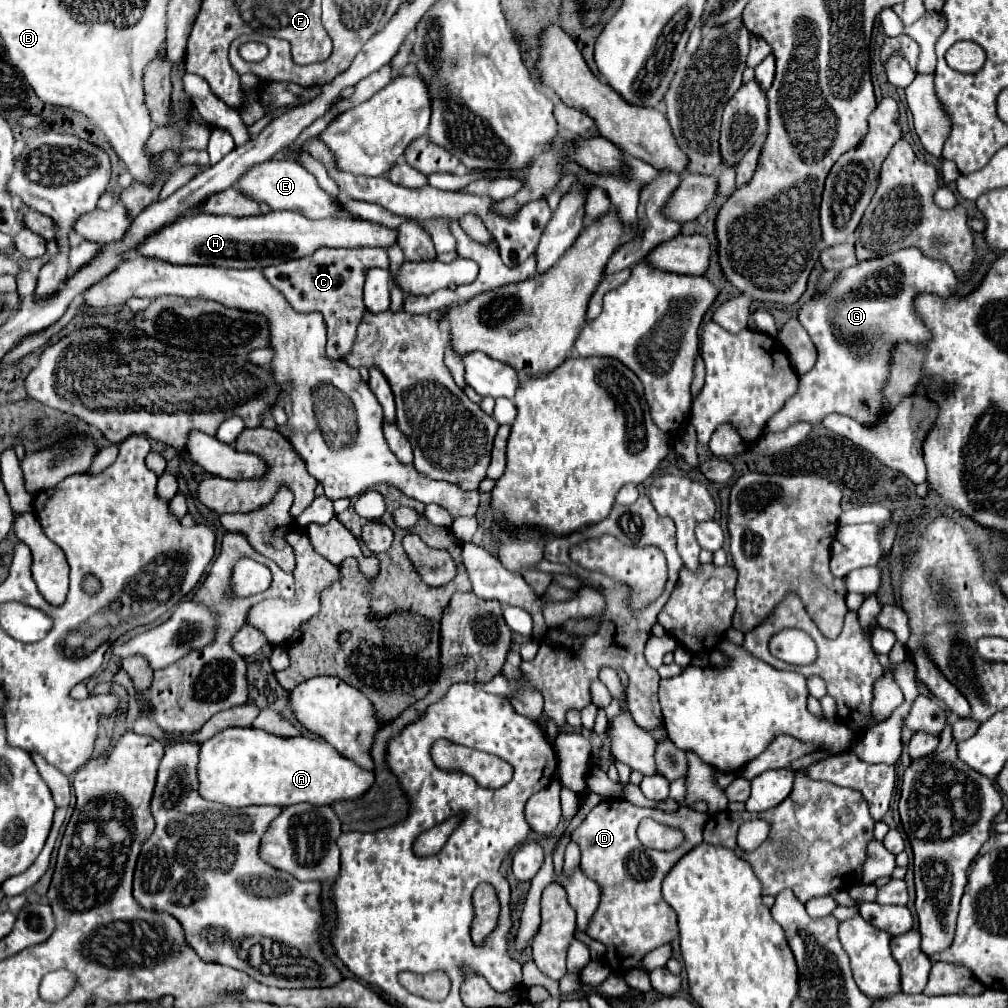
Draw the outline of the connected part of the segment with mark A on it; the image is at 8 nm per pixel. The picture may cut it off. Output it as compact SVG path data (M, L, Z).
M225 728L207 742L201 744L199 756L199 794L207 800L227 804L231 808L243 808L253 804L293 806L301 802L309 804L333 804L341 800L361 798L375 782L375 772L363 770L349 758L341 756L329 742L311 738L279 738L257 728Z

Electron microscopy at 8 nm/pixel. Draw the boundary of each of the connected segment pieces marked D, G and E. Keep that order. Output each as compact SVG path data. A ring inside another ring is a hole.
M603 800L571 832L571 840L581 846L583 872L591 874L591 878L603 886L603 902L599 904L587 934L607 946L605 960L615 972L641 968L641 960L647 952L669 944L679 934L677 916L661 896L661 882L673 868L675 860L703 842L705 820L707 814L687 808L679 808L675 814L665 814L661 810L633 806L631 802ZM647 816L665 826L679 828L685 836L683 844L667 852L645 848L635 830Z
M903 248L903 250L897 250L895 254L889 254L887 258L875 258L871 262L861 262L853 268L843 270L835 278L835 282L831 282L825 294L811 298L801 308L801 326L807 330L813 344L817 346L817 352L819 352L817 364L813 366L811 372L799 376L797 392L771 418L771 422L767 422L765 430L767 432L785 430L787 426L801 422L801 420L819 424L823 416L833 414L833 412L847 414L865 426L875 426L883 422L883 418L887 416L883 390L887 386L895 348L903 342L913 344L913 346L931 342L931 330L923 322L919 322L921 318L913 306L919 292L935 294L939 298L951 298L957 292L957 276L945 262L935 262L927 258L925 254L921 254L921 250Z
M269 160L263 164L251 166L237 180L237 190L255 202L267 204L271 210L293 210L307 218L327 218L341 212L339 206L335 206L335 200L331 198L331 194L319 188L315 176L311 176L303 166L291 164L291 162Z

